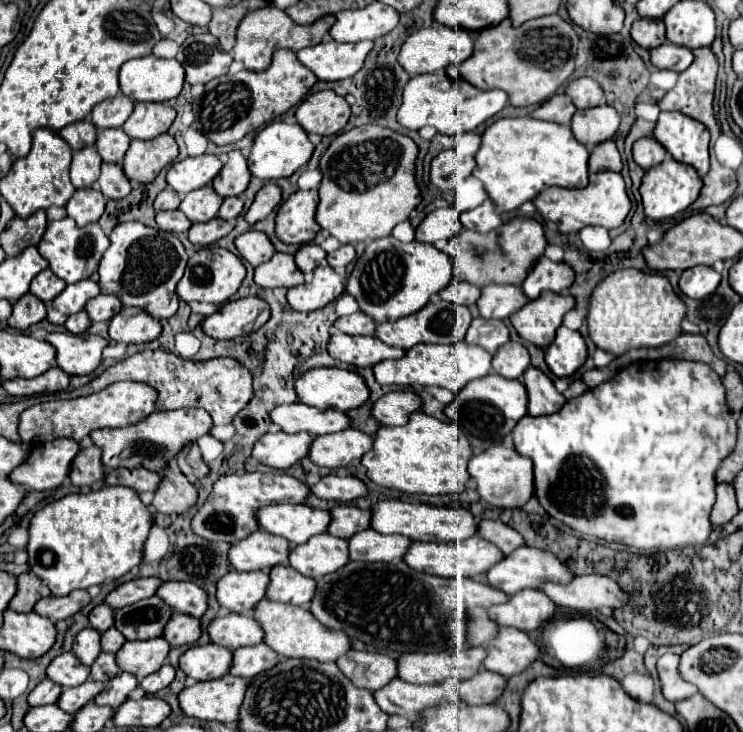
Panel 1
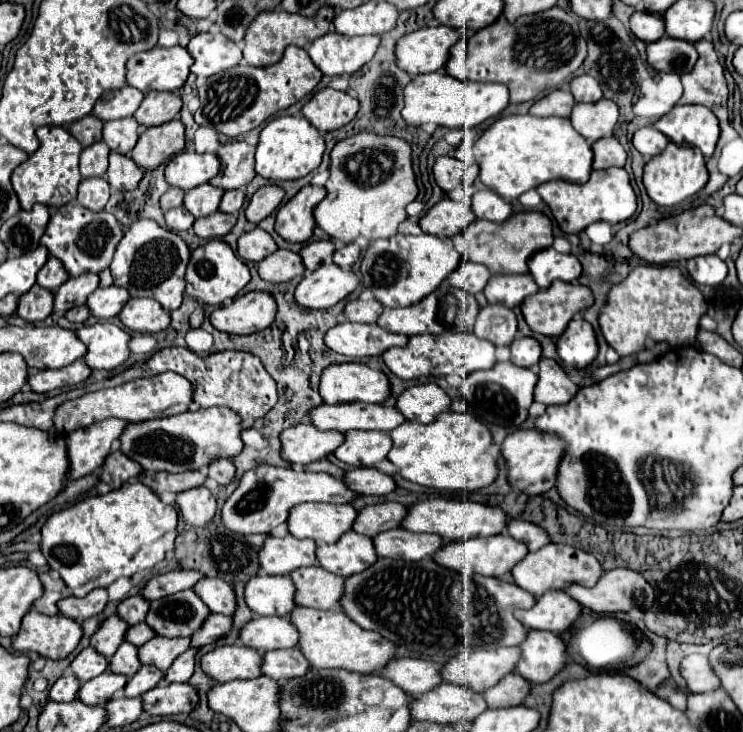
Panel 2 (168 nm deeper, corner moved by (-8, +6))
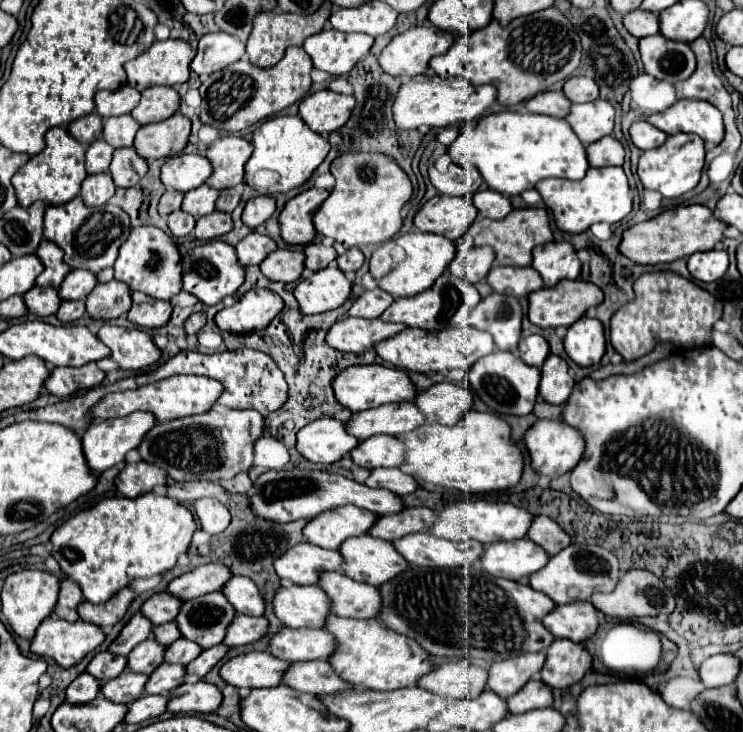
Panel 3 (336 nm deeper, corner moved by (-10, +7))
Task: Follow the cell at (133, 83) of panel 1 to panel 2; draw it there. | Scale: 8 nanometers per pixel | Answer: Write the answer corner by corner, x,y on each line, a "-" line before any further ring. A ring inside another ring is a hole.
154,46
126,62
128,84
148,94
150,90
180,90
190,74
194,58
182,46

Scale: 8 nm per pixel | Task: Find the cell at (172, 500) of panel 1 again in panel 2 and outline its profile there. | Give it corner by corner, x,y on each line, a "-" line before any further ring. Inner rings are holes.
204,486
178,494
178,510
190,526
206,526
216,514
216,500

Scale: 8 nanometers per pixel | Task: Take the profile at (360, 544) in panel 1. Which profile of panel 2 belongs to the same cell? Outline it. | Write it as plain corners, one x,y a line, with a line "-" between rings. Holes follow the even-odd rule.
400,528
378,534
374,546
378,556
418,562
422,558
432,558
444,546
444,540
438,534
416,534

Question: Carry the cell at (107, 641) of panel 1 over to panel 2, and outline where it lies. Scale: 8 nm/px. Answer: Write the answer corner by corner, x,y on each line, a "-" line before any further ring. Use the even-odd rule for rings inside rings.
136,624
136,626
130,626
128,628
128,642
132,642
132,644
136,644
136,646
142,646
142,644
146,644
148,640
152,640
156,636
156,632
148,626
148,624

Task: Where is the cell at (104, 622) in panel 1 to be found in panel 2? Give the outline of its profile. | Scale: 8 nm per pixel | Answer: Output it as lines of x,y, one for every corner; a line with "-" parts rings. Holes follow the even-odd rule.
140,594
130,596
130,598
126,598
126,600
122,600
122,602
118,604
118,614
120,614
120,618
124,618
130,626
144,622
148,610
150,610
150,602
148,602
144,596
140,596

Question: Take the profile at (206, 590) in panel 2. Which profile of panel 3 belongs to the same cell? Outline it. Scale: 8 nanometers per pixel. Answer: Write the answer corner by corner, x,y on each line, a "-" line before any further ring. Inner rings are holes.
240,575
230,577
230,581
222,587
222,595
230,601
236,613
256,615
256,617
264,613
262,595
248,577
240,577

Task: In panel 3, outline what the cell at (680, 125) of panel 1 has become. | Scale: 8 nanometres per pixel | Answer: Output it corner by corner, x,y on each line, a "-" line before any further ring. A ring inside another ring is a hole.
680,99
664,113
648,117
648,123
666,135
676,135
680,131
696,133
708,145
718,145
724,139
722,113
714,105
698,99

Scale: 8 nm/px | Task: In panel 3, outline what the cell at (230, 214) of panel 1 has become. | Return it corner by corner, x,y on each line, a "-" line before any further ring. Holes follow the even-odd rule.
222,189
220,197
216,201
216,209
224,211
224,213
232,213
238,203
240,203
240,191
238,189

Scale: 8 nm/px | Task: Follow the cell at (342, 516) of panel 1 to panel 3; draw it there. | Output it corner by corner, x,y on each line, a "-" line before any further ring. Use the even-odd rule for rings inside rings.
406,507
398,513
390,515
380,515
378,521
370,527
368,535
384,539
384,541
394,541
400,539
408,533
418,533
418,531
428,531
430,525
434,523
436,515
432,509
426,507

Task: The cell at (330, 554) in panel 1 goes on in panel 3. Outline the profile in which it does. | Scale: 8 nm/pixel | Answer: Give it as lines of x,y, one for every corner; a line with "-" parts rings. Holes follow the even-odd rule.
370,535
346,539
338,551
342,551
344,557
344,575
374,587
386,583
408,567
406,559
398,555
392,543
374,539

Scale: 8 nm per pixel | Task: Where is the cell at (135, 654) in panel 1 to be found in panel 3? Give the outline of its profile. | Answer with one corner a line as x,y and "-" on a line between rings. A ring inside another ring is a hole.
178,639
174,641
174,645
166,647
166,663
178,663
178,665
188,665
192,659
198,657
198,653
202,651
202,647
198,647
194,641
190,639

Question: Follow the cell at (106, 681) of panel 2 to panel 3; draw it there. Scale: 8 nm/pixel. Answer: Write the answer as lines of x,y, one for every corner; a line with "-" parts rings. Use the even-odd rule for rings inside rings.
122,671
120,677
114,677
110,681
106,681
102,687
100,687
100,693
114,701
114,703
132,703
134,699
138,699
144,691
144,683
148,681
146,675
140,675
140,673
132,673
132,671

